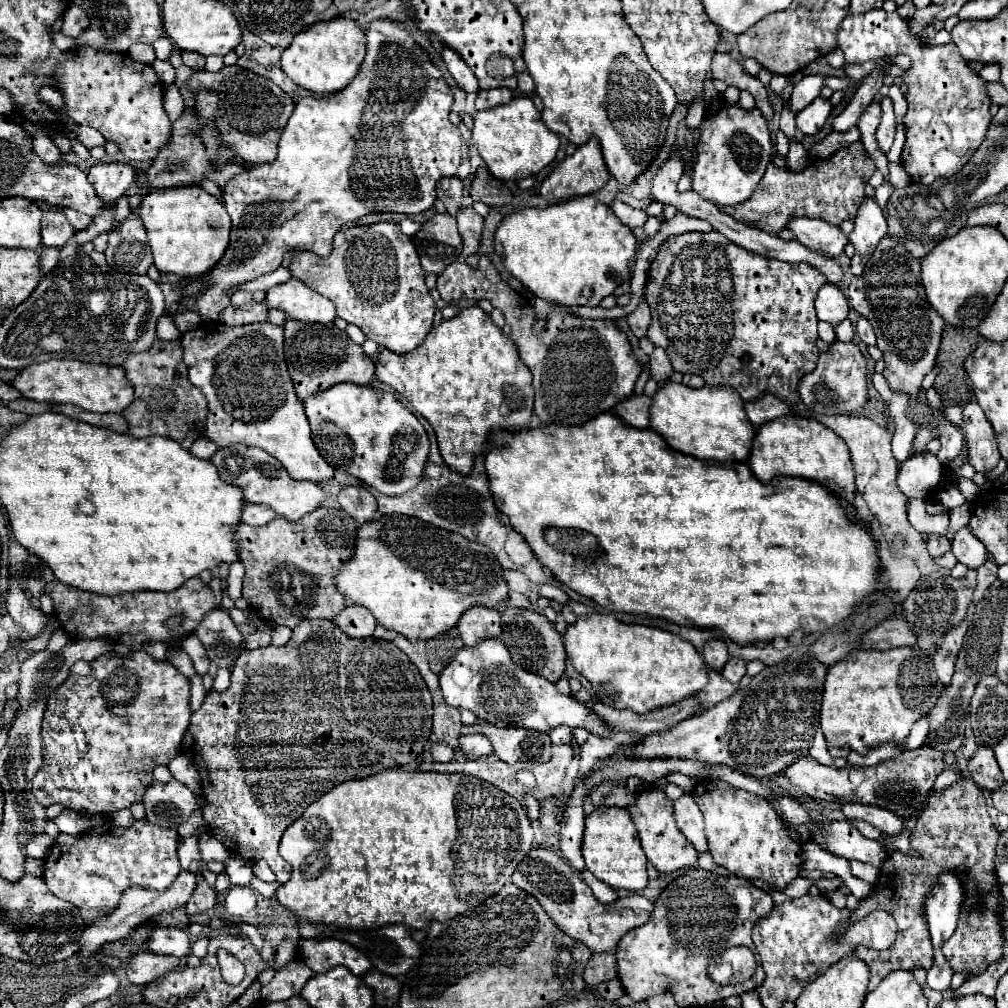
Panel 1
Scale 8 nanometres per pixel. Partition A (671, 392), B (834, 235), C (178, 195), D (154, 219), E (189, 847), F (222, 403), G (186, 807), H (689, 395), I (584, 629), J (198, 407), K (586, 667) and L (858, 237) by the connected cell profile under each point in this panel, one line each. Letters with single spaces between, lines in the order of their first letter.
A H
B
C D
E
F
G
I K
J
L

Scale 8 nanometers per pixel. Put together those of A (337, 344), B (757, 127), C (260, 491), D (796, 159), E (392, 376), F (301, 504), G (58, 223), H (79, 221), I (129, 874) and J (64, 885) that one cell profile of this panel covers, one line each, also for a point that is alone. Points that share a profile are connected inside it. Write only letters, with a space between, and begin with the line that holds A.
A
B
C F
D
E
G
H
I J

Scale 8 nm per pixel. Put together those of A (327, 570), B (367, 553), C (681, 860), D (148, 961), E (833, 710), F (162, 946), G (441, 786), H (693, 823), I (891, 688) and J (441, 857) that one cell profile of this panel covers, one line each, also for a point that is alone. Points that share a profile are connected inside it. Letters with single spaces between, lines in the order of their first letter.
A
B
C
D
E I
F
G J
H

